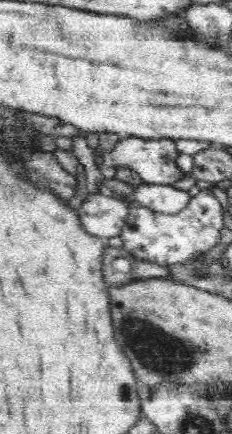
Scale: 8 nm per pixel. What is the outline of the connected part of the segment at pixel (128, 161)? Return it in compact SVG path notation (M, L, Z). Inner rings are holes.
M128 137L121 139L111 148L109 152L104 153L100 159L102 167L129 168L135 172L141 180L149 184L171 185L177 180L186 178L179 166L176 164L177 158L181 153L176 148L176 143L171 139L145 140L137 137Z

